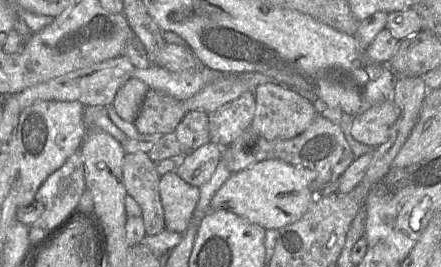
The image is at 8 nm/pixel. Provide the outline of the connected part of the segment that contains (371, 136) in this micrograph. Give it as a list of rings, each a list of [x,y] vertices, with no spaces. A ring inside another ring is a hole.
[[[392,99],[378,103],[352,118],[351,135],[358,142],[376,148],[387,142],[398,116],[399,109]]]

